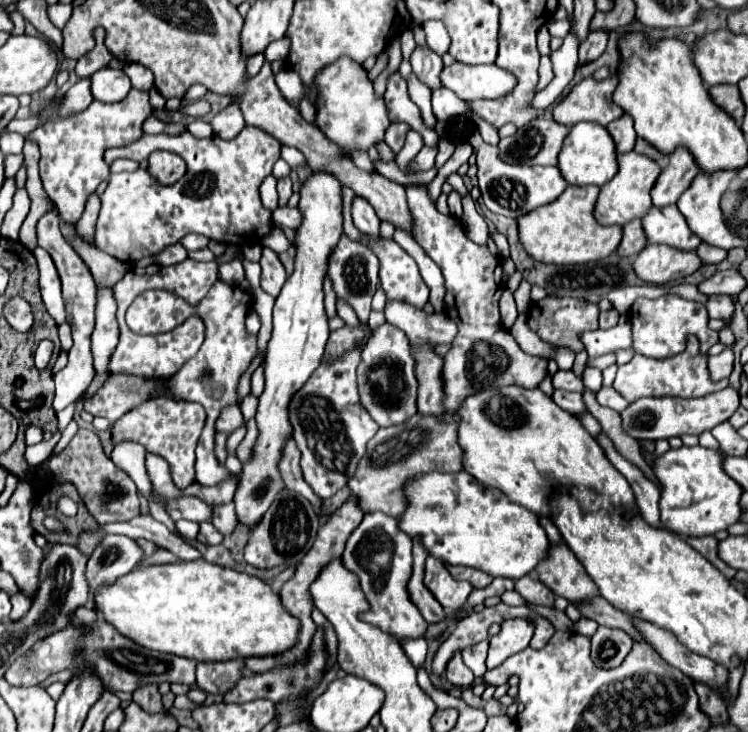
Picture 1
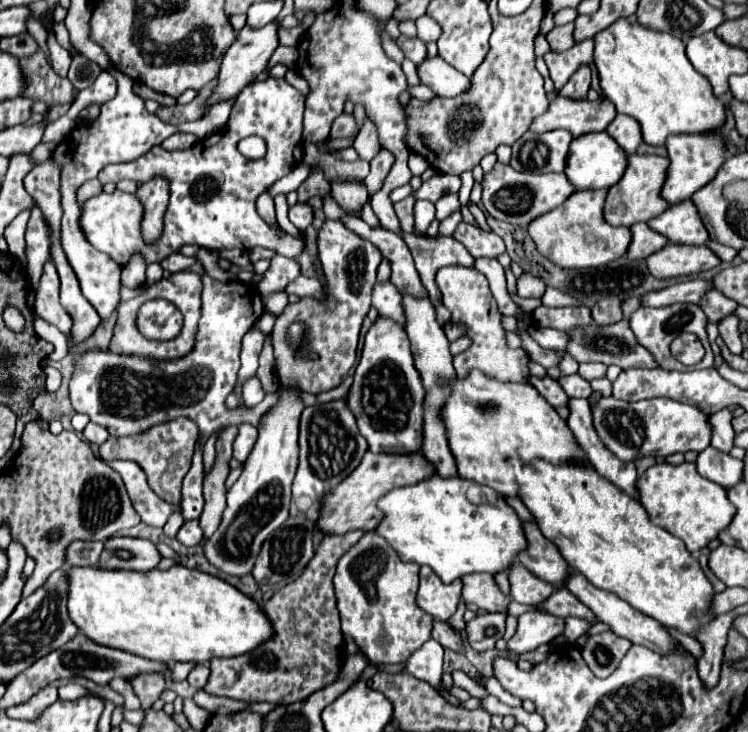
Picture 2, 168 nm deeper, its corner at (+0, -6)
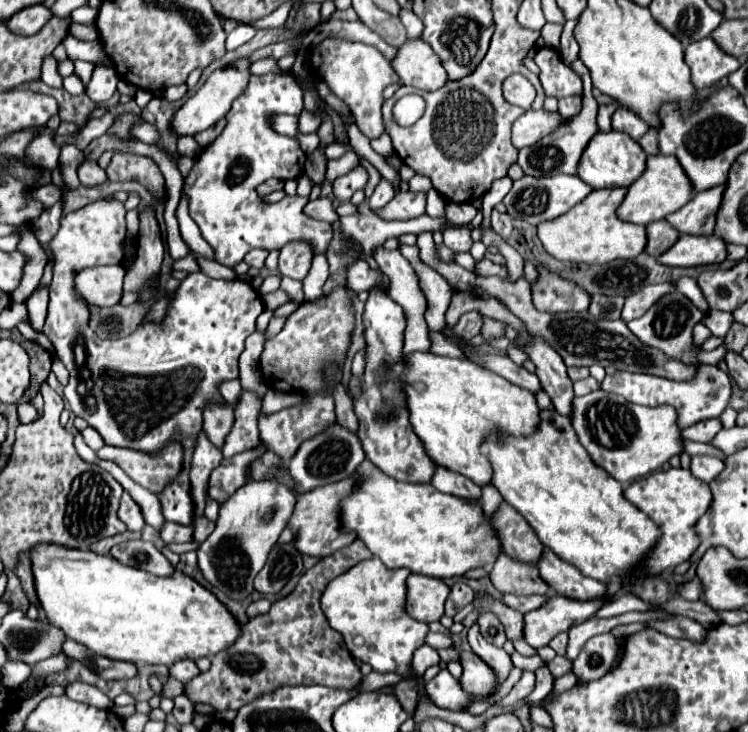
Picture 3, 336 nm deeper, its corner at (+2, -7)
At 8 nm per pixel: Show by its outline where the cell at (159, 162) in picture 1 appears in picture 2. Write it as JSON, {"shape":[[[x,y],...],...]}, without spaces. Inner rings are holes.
{"shape":[[[154,177],[148,183],[138,185],[136,197],[142,201],[144,219],[142,219],[142,239],[154,243],[162,235],[162,217],[168,205],[168,181]]]}

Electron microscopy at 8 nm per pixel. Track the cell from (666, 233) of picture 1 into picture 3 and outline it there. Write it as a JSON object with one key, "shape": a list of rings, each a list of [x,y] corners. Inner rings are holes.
{"shape":[[[714,186],[712,190],[694,194],[694,198],[686,206],[682,206],[674,214],[668,214],[666,222],[672,228],[676,228],[680,234],[694,234],[694,236],[712,234],[722,192],[724,186]]]}

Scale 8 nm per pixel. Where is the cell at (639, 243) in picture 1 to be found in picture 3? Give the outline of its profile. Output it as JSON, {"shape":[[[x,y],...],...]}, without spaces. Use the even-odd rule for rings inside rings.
{"shape":[[[658,220],[646,226],[646,236],[646,252],[650,256],[660,256],[678,240],[680,234],[676,234],[676,230],[672,230],[672,226],[668,226],[666,220]]]}

